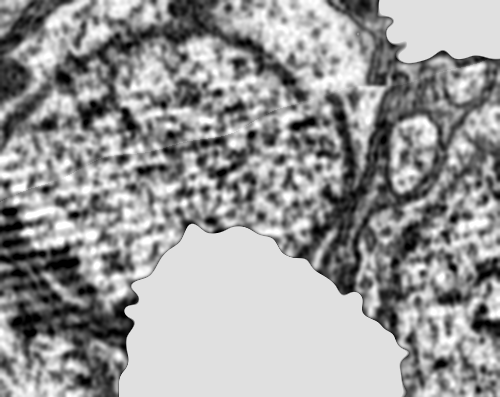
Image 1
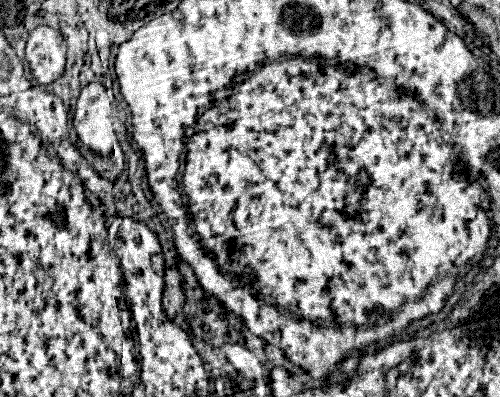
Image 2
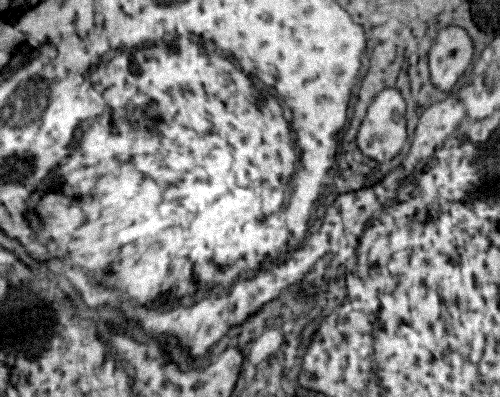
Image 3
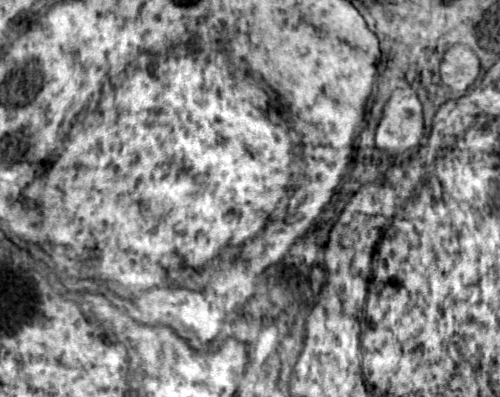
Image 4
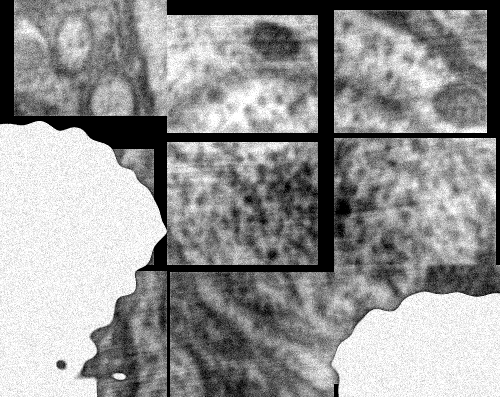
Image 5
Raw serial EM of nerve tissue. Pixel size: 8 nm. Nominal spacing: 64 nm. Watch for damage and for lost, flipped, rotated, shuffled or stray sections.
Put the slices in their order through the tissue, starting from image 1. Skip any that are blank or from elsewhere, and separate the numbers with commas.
1, 5, 2, 3, 4

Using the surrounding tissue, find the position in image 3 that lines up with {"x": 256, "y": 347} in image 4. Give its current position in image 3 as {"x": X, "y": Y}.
{"x": 258, "y": 345}

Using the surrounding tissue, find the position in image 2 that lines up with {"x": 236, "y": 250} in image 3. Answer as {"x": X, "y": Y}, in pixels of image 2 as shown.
{"x": 283, "y": 266}

